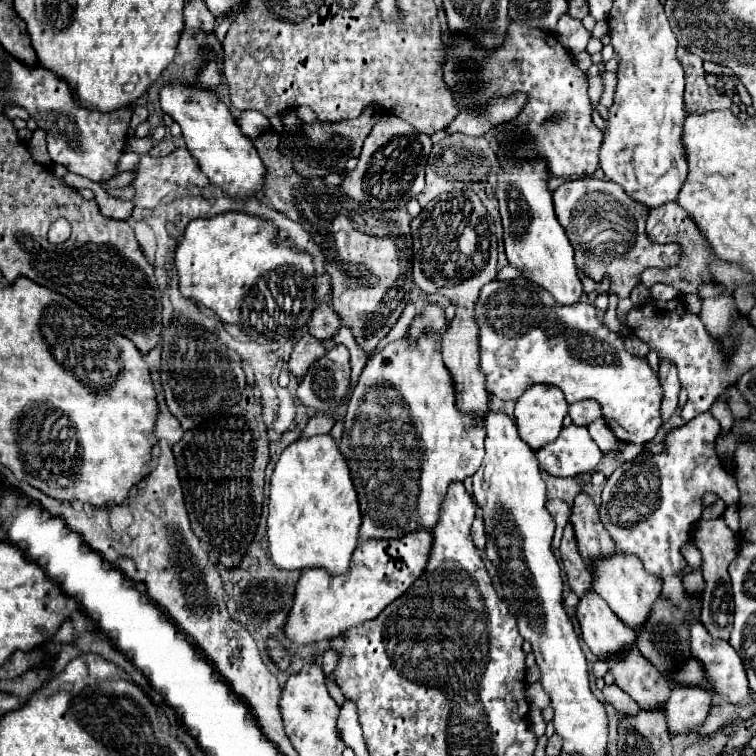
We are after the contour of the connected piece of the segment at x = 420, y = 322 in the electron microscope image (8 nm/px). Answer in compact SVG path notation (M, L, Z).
M430 304L430 306L426 306L424 314L420 314L420 316L414 318L412 326L408 328L408 336L412 338L412 342L416 342L416 338L418 338L422 332L426 332L426 330L442 332L442 330L444 330L444 322L446 322L444 310L442 310L440 306L436 306L436 304Z

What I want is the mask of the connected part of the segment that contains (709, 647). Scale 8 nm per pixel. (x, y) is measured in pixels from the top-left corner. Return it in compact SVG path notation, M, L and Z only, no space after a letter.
M692 624L692 656L706 664L712 688L732 704L750 702L750 688L740 656L726 640L714 640L702 624Z

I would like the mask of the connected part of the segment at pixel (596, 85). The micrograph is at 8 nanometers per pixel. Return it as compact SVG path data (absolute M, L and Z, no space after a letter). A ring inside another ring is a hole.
M596 64L588 68L588 80L590 80L590 100L594 104L598 104L600 96L602 96L602 78L600 78L600 70Z

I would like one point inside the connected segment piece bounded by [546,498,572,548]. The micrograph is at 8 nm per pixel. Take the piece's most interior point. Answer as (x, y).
(559, 510)

